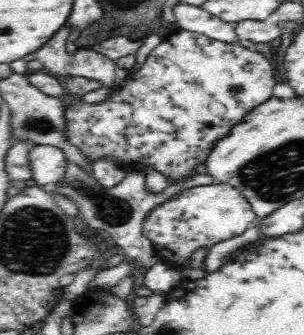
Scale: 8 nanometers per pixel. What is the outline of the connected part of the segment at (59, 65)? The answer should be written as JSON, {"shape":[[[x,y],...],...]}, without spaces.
{"shape":[[[68,26],[62,28],[62,32],[58,32],[58,36],[54,36],[54,40],[46,44],[46,48],[36,52],[36,58],[42,62],[42,66],[57,78],[84,77],[98,81],[100,86],[111,89],[116,76],[115,61],[87,48],[80,48],[74,54],[66,52],[64,48],[64,38],[68,36],[66,30]]]}

